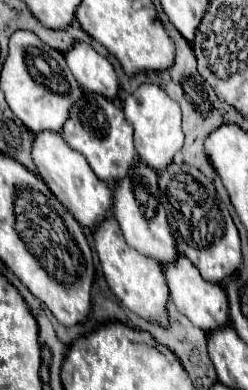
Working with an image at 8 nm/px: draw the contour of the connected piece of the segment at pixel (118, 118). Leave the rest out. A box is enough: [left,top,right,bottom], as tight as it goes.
[61,93,135,181]

